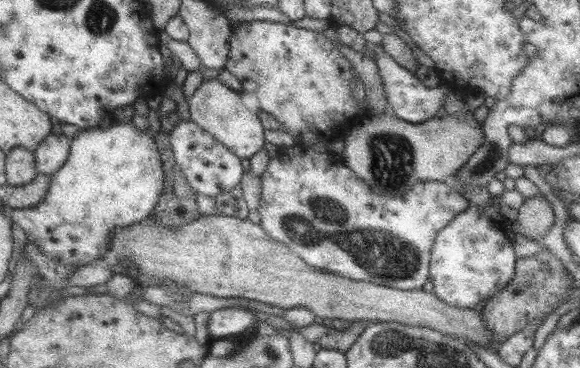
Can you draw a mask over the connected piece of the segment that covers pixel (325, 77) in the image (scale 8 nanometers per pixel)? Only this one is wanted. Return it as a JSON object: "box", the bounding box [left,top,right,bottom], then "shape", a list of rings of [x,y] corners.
{"box":[223,21,359,146],"shape":[[[266,21],[237,24],[232,27],[229,55],[223,69],[239,80],[242,91],[257,97],[259,110],[271,114],[280,123],[279,130],[288,132],[294,142],[302,146],[313,146],[316,142],[327,144],[333,139],[344,138],[352,124],[358,122],[359,102],[351,88],[351,77],[357,74],[336,43],[319,32]]]}

